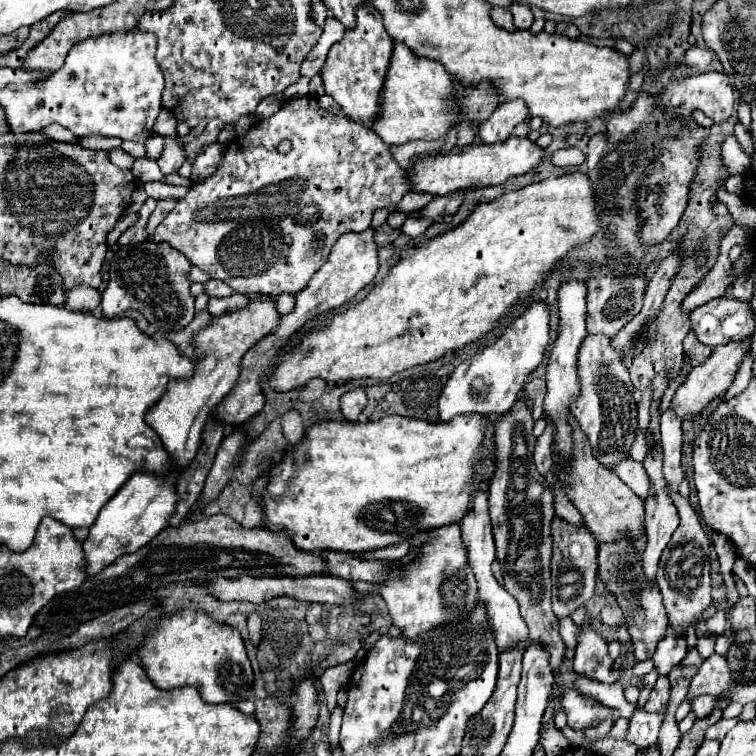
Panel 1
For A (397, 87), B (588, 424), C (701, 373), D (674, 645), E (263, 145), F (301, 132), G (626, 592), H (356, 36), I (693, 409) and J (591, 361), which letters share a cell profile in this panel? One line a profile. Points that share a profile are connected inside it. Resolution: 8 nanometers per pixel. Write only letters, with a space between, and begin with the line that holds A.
A
B J
C I
D
E F
G
H

